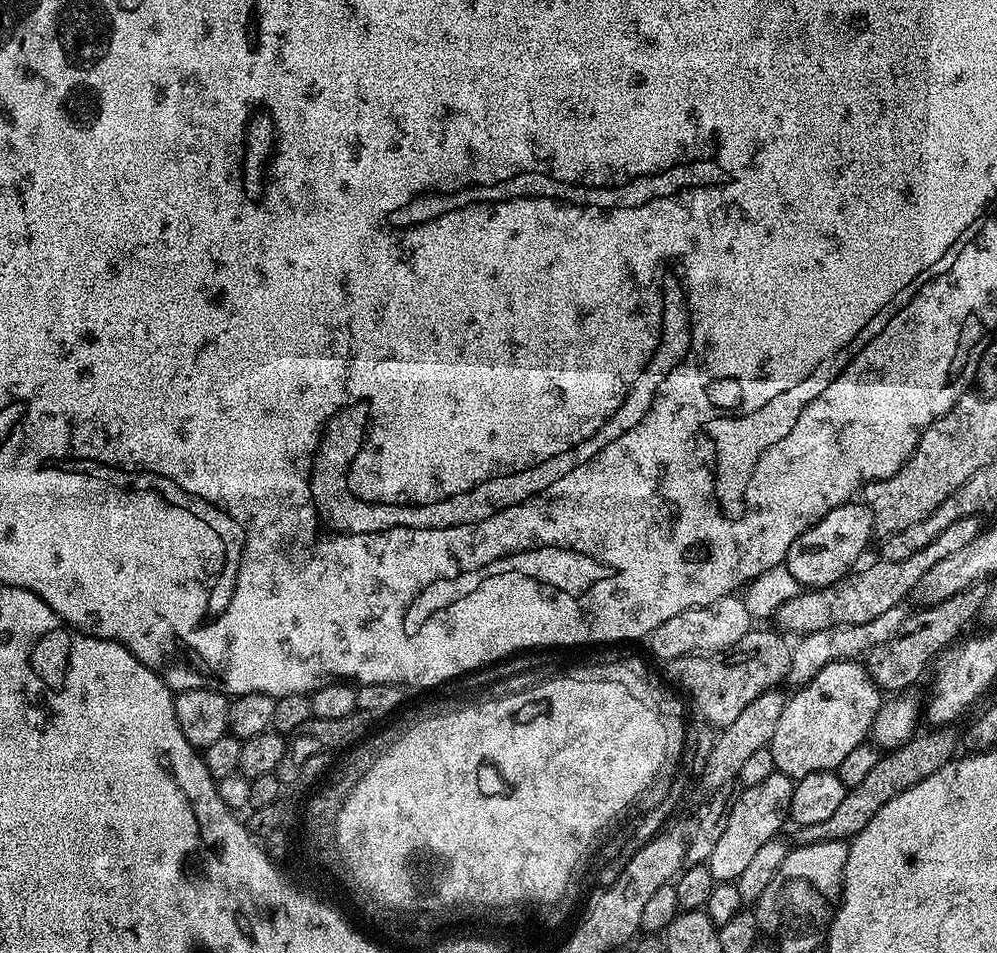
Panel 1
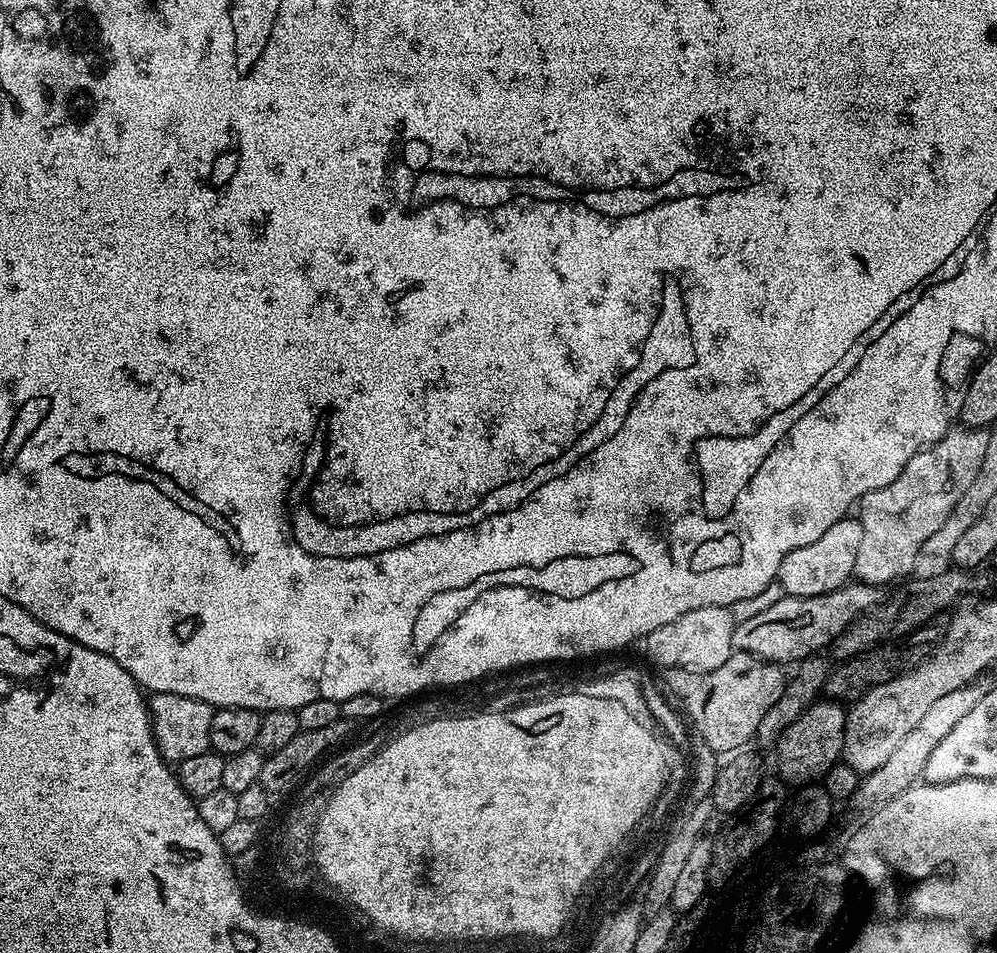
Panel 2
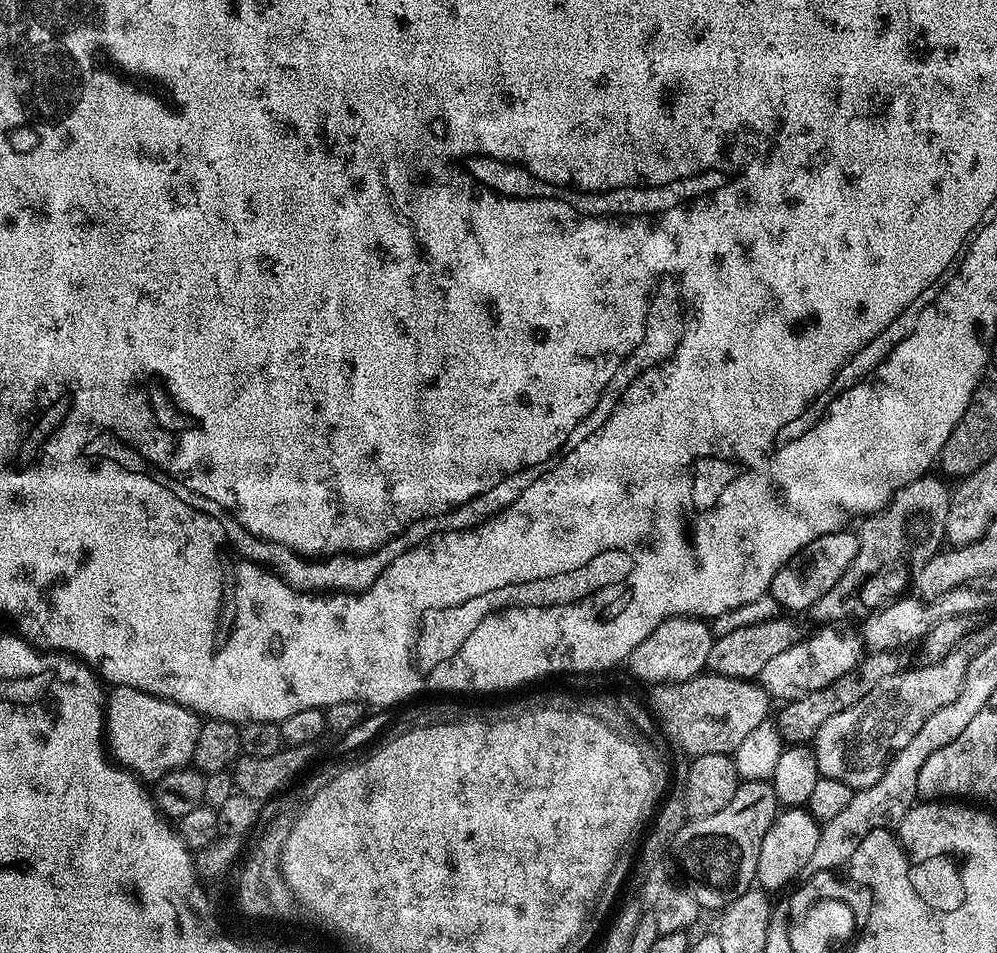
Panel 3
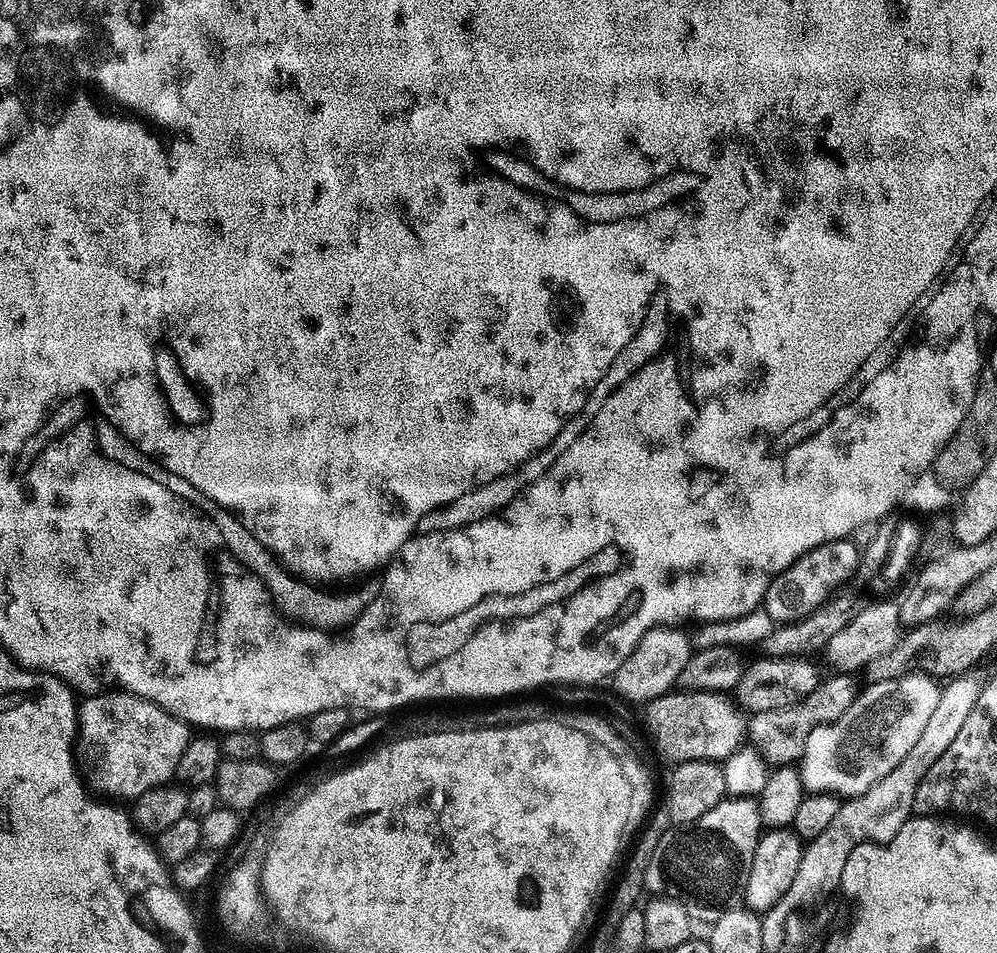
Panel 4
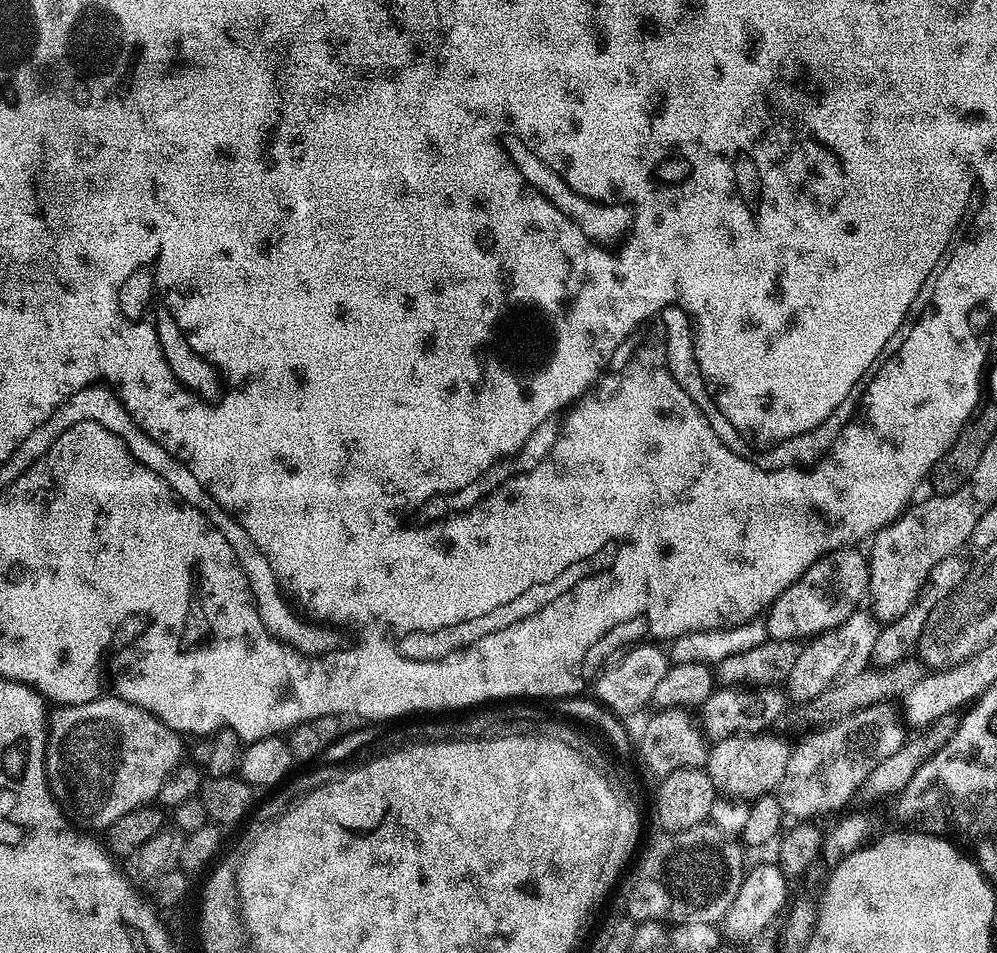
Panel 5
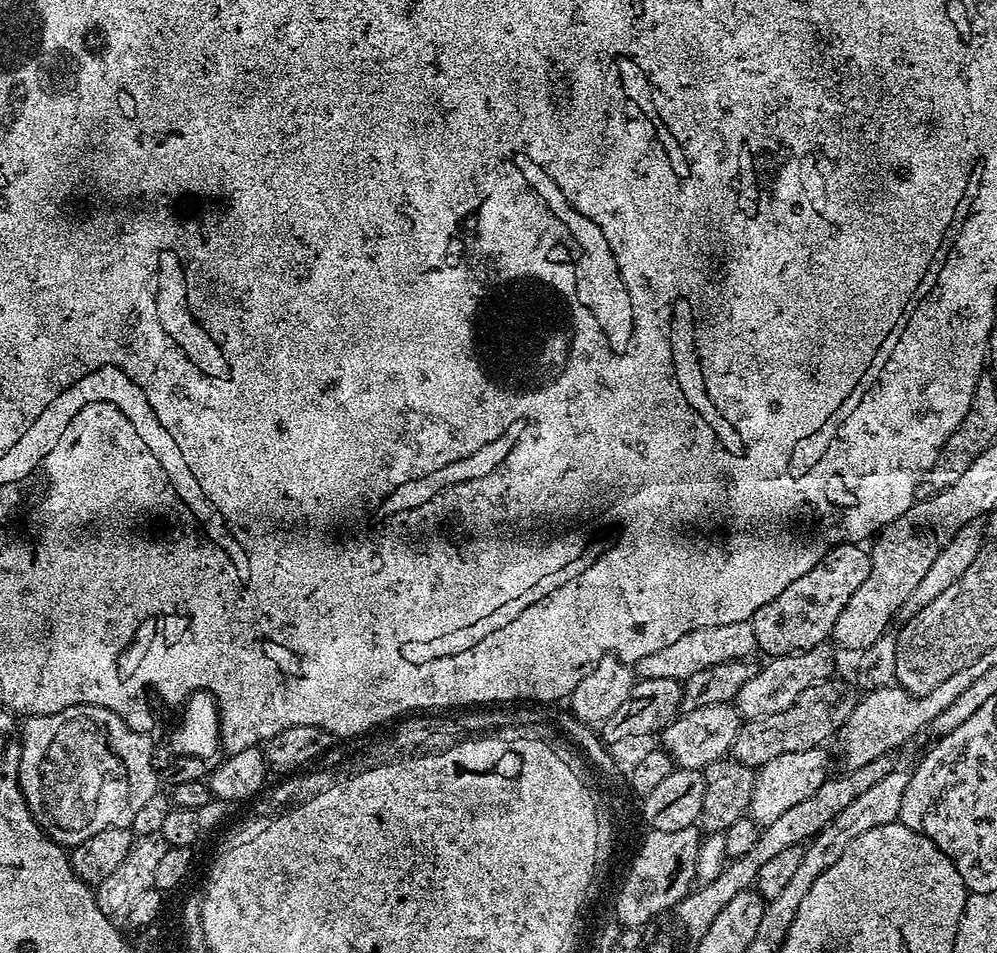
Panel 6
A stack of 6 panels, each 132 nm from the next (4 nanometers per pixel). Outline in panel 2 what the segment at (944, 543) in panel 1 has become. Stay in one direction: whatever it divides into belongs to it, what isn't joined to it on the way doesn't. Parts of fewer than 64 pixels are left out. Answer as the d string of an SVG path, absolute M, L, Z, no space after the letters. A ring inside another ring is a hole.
M854 580L828 591L822 595L810 596L789 596L785 595L772 606L766 606L759 614L754 614L754 618L746 618L739 621L732 630L732 646L737 652L749 652L751 656L761 656L764 660L773 662L785 662L784 660L794 660L800 662L813 654L819 653L819 648L824 648L833 643L849 626L856 623L865 614L873 611L872 606L878 600L879 589L873 584L866 584Z

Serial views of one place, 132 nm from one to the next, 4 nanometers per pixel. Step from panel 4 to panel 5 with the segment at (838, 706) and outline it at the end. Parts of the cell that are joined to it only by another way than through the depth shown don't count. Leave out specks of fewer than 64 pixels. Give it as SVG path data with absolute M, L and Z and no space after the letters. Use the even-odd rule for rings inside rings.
M745 734L715 741L708 749L706 771L721 797L751 802L775 793L786 774L793 745L773 734Z

